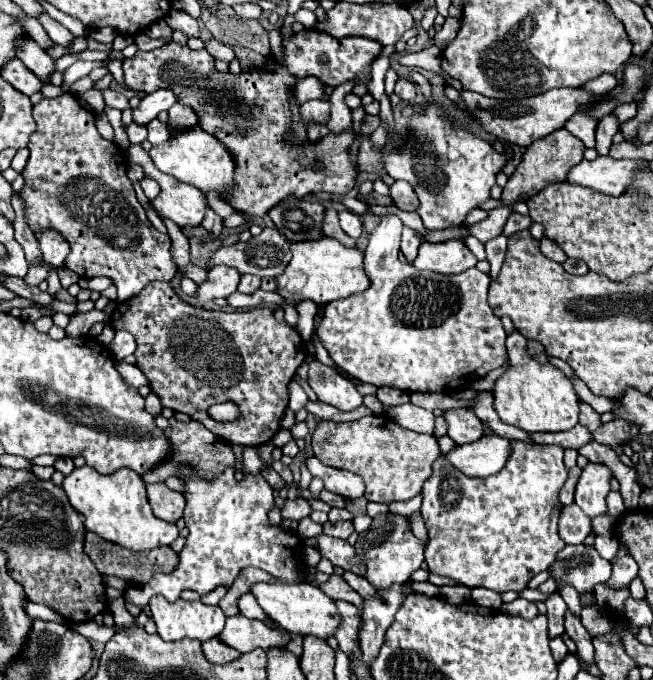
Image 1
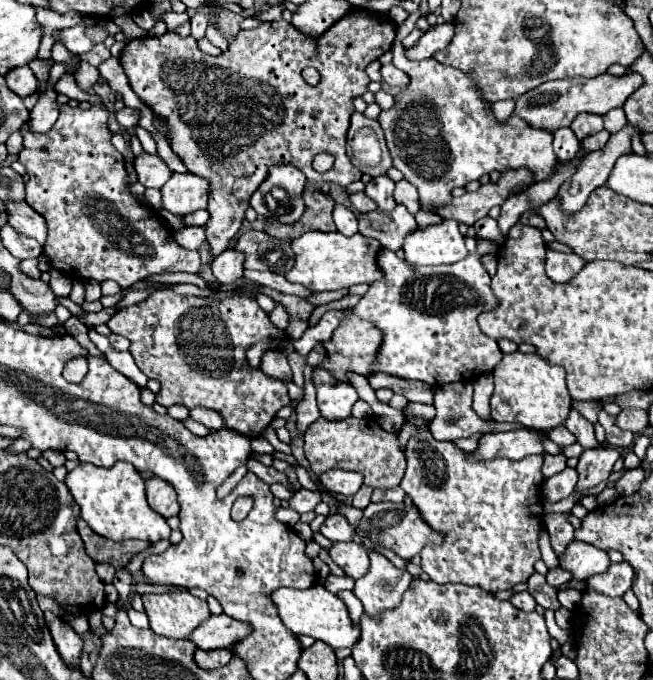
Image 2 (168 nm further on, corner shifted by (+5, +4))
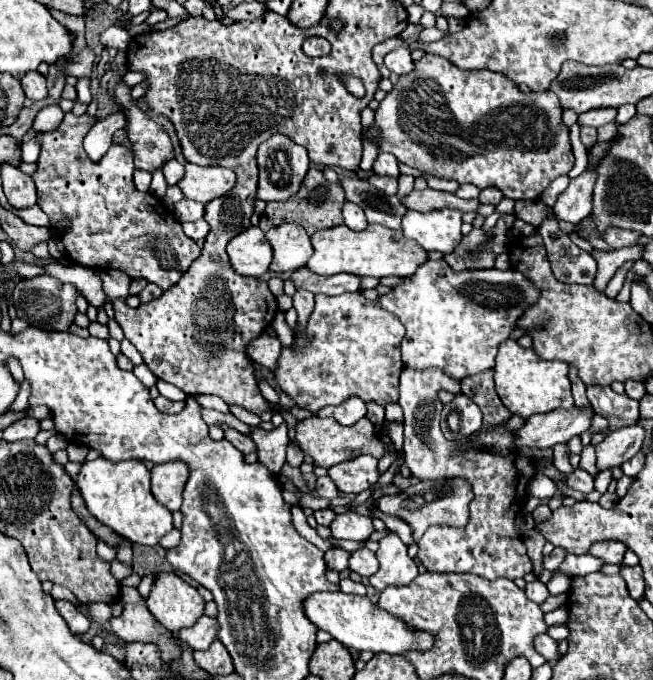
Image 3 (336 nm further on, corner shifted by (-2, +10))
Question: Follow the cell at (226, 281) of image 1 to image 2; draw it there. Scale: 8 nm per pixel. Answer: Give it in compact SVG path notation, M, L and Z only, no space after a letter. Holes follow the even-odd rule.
M234 248L224 250L220 256L212 260L212 272L222 284L236 282L244 274L244 254Z

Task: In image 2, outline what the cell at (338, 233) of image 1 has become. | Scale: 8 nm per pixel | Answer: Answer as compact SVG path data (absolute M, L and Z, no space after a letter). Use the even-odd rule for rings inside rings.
M306 186L302 192L306 210L302 214L302 218L294 224L280 224L274 218L264 218L266 226L264 232L276 236L276 238L286 238L286 240L296 240L300 238L304 232L308 230L318 230L318 232L336 232L334 220L332 220L332 208L334 208L334 200L326 194L322 194L320 190Z

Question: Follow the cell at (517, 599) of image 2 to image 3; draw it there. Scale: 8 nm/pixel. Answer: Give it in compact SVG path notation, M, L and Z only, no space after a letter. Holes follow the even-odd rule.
M539 580L527 584L525 594L527 594L529 600L533 600L533 602L537 602L537 604L543 604L543 602L549 598L549 590L547 590L547 586L545 586L543 582L539 582Z

